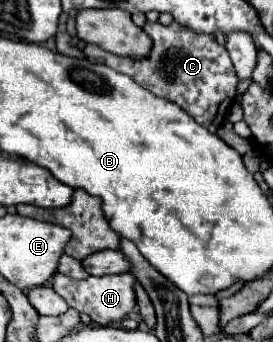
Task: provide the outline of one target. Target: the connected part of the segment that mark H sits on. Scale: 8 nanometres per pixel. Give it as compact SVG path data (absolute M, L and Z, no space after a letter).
M62 274L54 276L54 290L68 302L70 308L76 308L82 314L88 314L94 324L110 324L126 318L136 306L134 296L134 278L132 274L112 274L112 276L88 276L84 280L74 280Z

